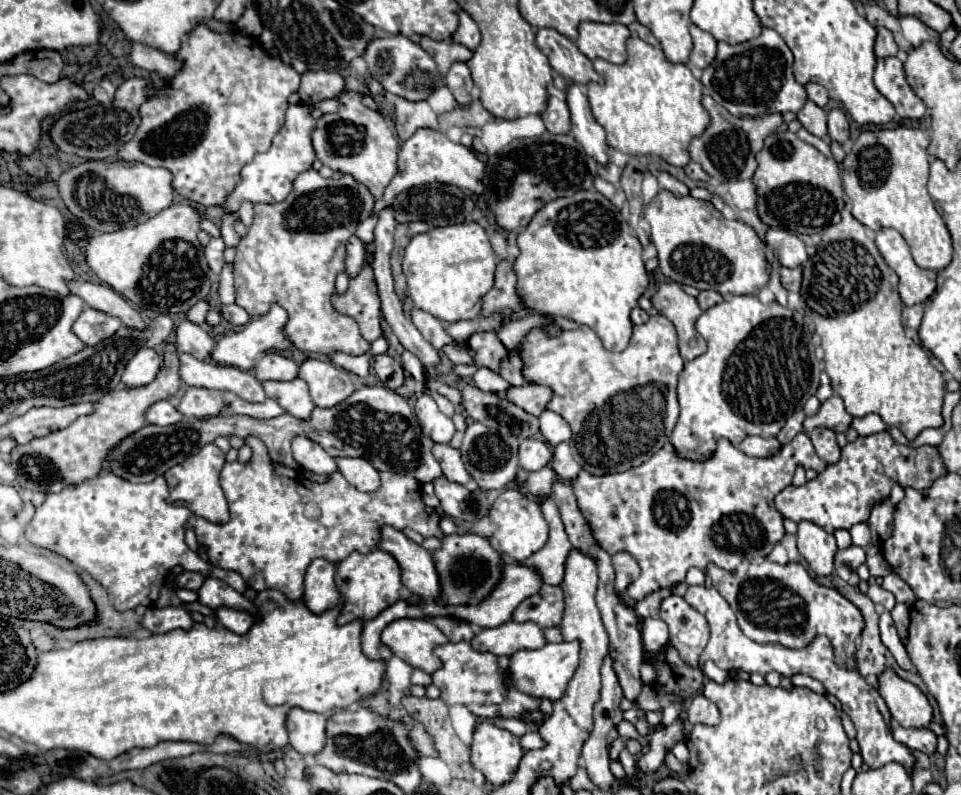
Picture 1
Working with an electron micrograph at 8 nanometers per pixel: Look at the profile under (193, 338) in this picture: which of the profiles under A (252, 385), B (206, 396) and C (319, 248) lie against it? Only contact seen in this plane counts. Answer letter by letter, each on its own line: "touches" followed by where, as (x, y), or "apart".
A: touches (194, 355)
B: apart
C: apart

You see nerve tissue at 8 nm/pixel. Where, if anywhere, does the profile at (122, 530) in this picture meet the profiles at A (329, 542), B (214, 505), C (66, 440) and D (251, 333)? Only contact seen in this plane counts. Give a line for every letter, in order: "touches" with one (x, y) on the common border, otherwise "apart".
A: touches (229, 569)
B: touches (175, 503)
C: touches (86, 479)
D: apart

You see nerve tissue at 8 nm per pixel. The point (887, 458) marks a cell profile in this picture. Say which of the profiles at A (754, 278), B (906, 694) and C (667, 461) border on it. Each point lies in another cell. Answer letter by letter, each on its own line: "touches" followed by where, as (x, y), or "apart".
A: apart
B: apart
C: touches (773, 501)

